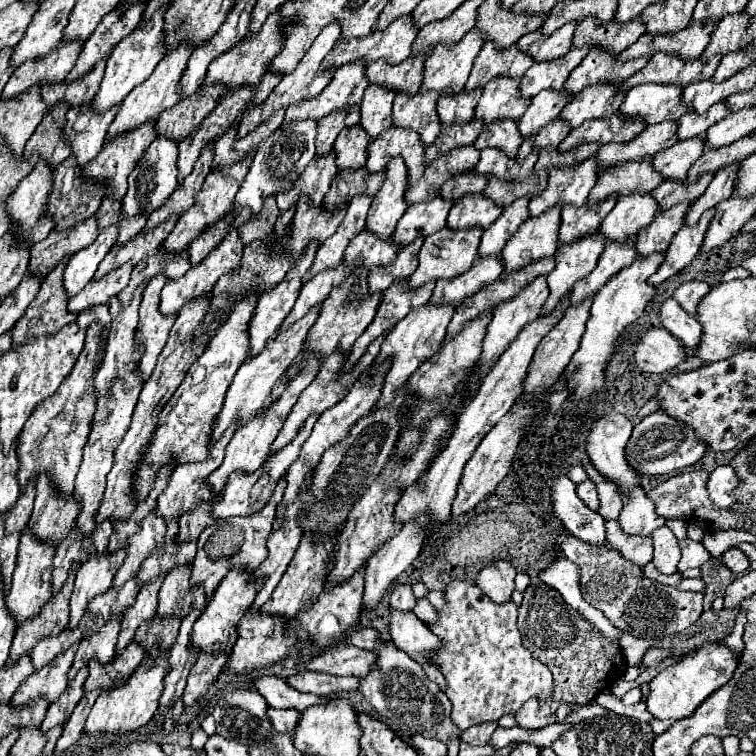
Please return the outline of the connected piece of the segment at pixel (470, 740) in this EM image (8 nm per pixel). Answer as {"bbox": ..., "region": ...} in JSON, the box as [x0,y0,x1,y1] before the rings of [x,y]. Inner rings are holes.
{"bbox":[461,724,497,746],"region":[[[479,724],[479,726],[471,726],[469,730],[465,730],[461,734],[461,740],[467,742],[467,744],[473,744],[473,746],[485,746],[489,744],[493,732],[497,730],[497,724]]]}

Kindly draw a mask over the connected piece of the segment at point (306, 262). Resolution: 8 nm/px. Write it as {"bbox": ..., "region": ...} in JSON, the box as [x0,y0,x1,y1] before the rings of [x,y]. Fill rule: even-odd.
{"bbox":[249,244,317,358],"region":[[[311,244],[303,254],[303,258],[291,266],[283,282],[279,282],[275,288],[269,288],[259,298],[255,314],[249,322],[249,346],[251,346],[249,358],[253,358],[265,348],[267,340],[277,332],[277,328],[293,308],[303,284],[303,276],[313,264],[315,252],[317,252],[317,244]]]}

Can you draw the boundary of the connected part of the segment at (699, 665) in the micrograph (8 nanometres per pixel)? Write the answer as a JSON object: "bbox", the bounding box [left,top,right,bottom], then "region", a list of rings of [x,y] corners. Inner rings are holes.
{"bbox":[647,640,739,720],"region":[[[721,640],[717,642],[703,642],[701,646],[689,650],[687,654],[681,656],[679,662],[675,662],[673,666],[661,670],[651,682],[651,694],[647,698],[647,710],[657,718],[657,720],[665,720],[665,718],[673,718],[673,720],[681,720],[687,718],[695,712],[695,708],[717,688],[721,688],[723,684],[727,684],[737,668],[739,656]]]}

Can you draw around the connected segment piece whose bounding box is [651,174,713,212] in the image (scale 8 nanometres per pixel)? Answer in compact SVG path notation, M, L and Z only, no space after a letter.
M705 174L701 176L695 184L685 184L685 182L663 182L657 186L657 190L651 192L651 196L657 200L659 210L657 212L665 212L673 206L677 206L679 202L695 202L709 186L709 182L713 180L713 174Z

